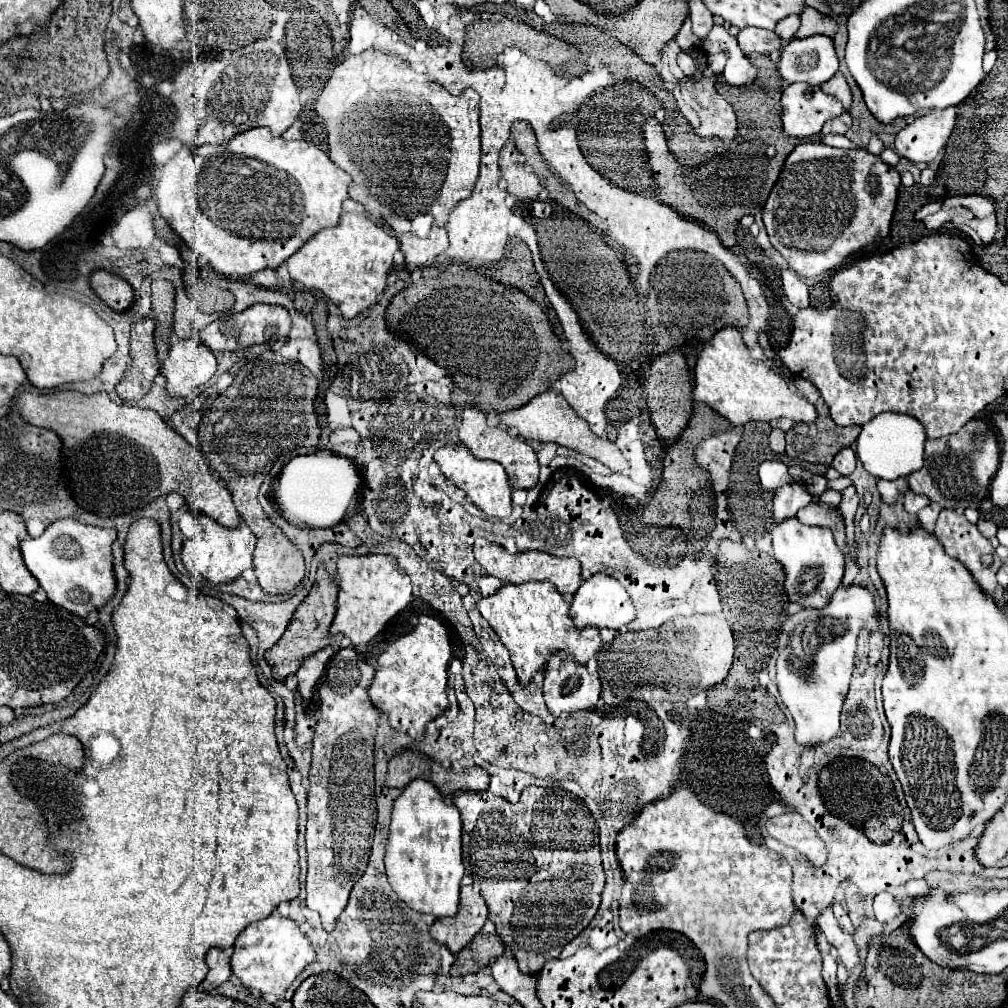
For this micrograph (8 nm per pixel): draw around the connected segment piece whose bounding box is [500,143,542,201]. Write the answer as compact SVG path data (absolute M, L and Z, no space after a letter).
M506 143L506 147L500 153L500 171L502 171L502 179L506 181L506 191L516 197L518 201L536 201L542 185L540 179L534 173L524 171L524 165L516 161L516 149L512 145Z

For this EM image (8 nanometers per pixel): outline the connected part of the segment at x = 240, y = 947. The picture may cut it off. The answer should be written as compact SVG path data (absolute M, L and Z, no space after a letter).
M274 911L270 917L248 925L238 935L230 965L232 973L242 981L244 987L260 989L262 993L282 995L298 977L298 973L312 961L316 961L316 953L308 943L306 935L298 929L292 919L282 917L278 911Z

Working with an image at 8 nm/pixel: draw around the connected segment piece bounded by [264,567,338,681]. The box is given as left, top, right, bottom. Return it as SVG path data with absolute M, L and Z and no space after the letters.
M320 567L320 577L312 585L306 599L298 605L298 609L292 617L292 623L288 625L288 631L284 631L282 639L276 641L276 647L272 647L264 653L264 659L272 667L276 681L284 681L288 675L294 675L306 657L314 655L316 651L320 651L328 645L334 645L334 637L328 633L328 627L334 619L336 595L338 595L338 587L336 587L334 579L326 573L324 567Z

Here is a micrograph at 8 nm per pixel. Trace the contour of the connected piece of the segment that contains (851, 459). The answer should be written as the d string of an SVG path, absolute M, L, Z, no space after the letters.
M850 447L842 449L840 453L834 455L832 467L834 467L836 471L840 471L842 475L850 475L850 473L854 471L854 467L856 467L856 453L854 453Z

